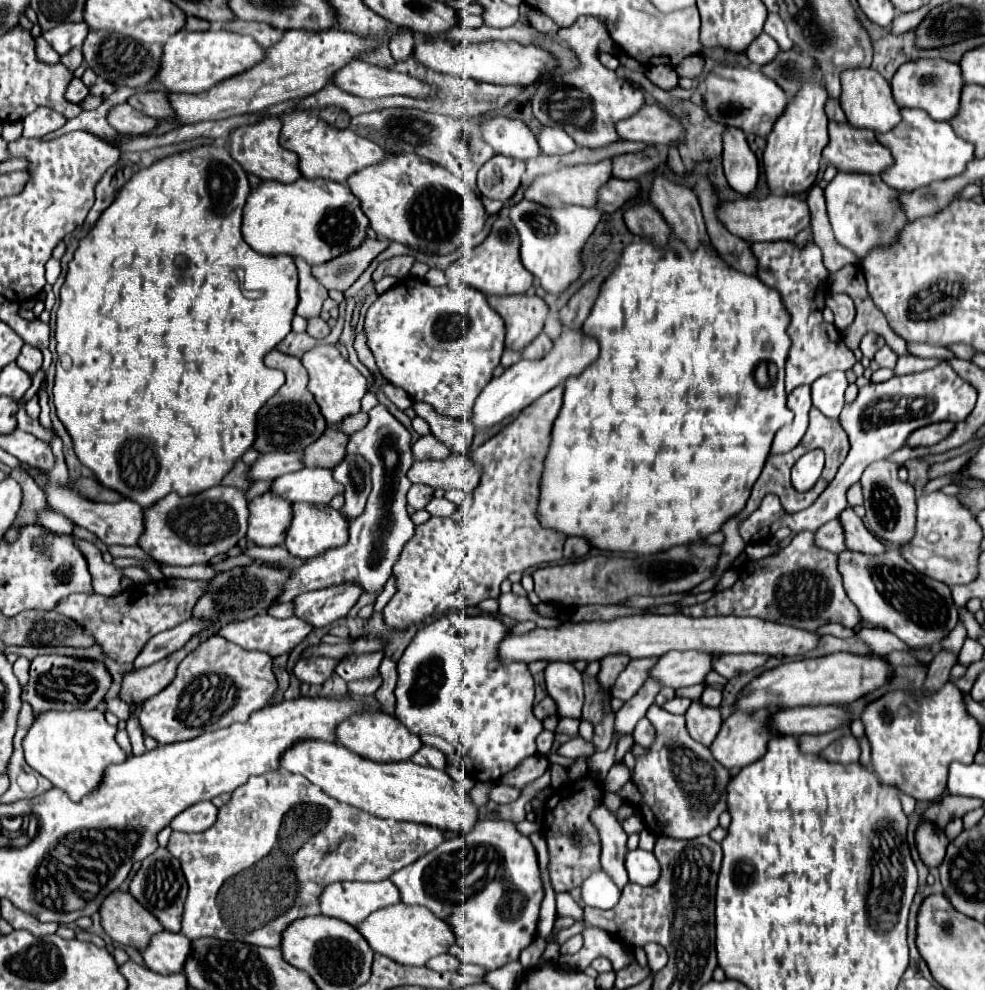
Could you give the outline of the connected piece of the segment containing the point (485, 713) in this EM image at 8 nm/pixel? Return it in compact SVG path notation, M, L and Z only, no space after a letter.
M449 613L417 631L411 645L397 663L399 681L395 689L395 717L415 735L439 735L449 741L465 761L465 773L475 781L499 781L521 761L537 753L535 739L543 731L543 723L533 715L533 677L527 665L499 665L495 645L509 631L491 615Z

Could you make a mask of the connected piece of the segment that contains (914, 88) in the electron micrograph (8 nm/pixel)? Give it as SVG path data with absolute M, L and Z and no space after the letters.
M917 59L903 63L891 79L893 97L899 107L923 109L935 121L951 121L953 117L957 117L961 109L963 85L965 81L961 77L961 67L945 59Z

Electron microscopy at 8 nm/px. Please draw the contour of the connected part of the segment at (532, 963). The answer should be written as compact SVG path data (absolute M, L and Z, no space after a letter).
M541 938L534 940L527 948L525 948L519 957L519 961L524 969L533 968L538 964L538 960L543 954L546 942Z

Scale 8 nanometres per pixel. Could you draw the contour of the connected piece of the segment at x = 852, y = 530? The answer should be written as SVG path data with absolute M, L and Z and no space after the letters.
M847 507L845 513L839 515L839 521L843 523L845 541L847 541L849 551L857 551L857 553L865 553L865 555L881 555L881 553L889 551L889 547L863 525L861 517L857 517L851 507Z

